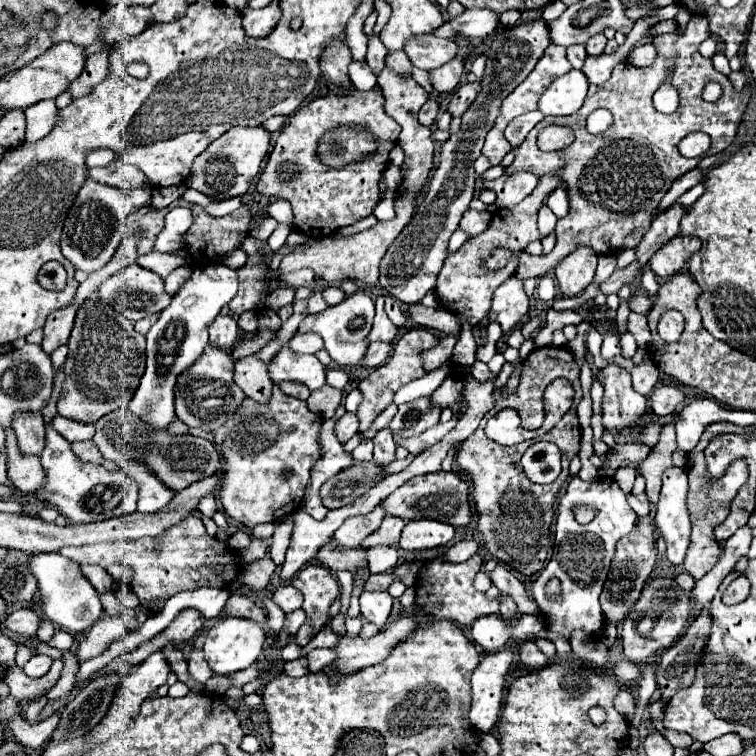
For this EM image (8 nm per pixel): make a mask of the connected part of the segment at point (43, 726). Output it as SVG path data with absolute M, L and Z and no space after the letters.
M12 706L14 710L8 710L8 728L12 730L14 738L28 750L40 750L44 748L50 740L52 740L52 732L56 730L58 726L58 720L60 720L60 714L52 714L40 722L24 722L22 714L20 714L20 708L18 706Z

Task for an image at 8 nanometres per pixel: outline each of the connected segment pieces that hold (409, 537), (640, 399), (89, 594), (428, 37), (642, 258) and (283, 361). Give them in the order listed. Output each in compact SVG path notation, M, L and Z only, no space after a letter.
M412 520L404 526L400 536L400 548L412 550L430 550L450 544L454 538L454 528L438 520Z
M608 364L598 372L604 384L602 426L604 430L632 430L646 416L646 396L632 388L630 372L618 364Z
M40 552L40 554L28 556L26 564L38 582L42 610L54 626L66 628L66 632L70 632L70 634L78 634L78 632L86 632L88 628L92 628L92 624L96 620L102 618L104 608L102 608L100 596L92 588L88 578L80 572L78 562L66 558L58 552Z
M424 34L410 38L404 44L404 52L412 58L412 64L422 70L434 70L456 58L458 44L452 38L440 40L434 34Z
M672 204L668 210L660 212L654 220L642 242L638 244L638 262L648 264L648 260L678 234L678 222L688 212L682 204Z
M288 346L268 364L268 372L274 384L300 382L308 386L308 390L316 390L326 382L326 366L314 354L292 354Z

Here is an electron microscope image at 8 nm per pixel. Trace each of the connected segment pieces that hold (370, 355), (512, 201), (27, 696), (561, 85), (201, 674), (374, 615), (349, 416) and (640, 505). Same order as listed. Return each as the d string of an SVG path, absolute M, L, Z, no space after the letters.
M372 342L364 354L364 360L362 360L362 366L366 368L376 368L380 364L386 362L390 354L390 344L384 344L384 342Z
M516 172L516 174L502 174L498 180L484 182L484 188L496 192L496 206L498 208L512 208L520 203L532 190L538 186L538 176L530 172Z
M64 656L54 660L48 674L44 674L42 678L30 678L24 674L22 668L12 666L6 670L4 682L10 686L10 696L14 696L20 704L30 704L54 688L54 684L62 674L62 668L64 668Z
M570 70L556 78L538 102L544 116L568 116L580 110L588 92L588 78L582 70Z
M192 650L190 658L188 658L188 672L190 678L198 684L206 684L208 678L212 676L212 670L208 666L208 662L204 660L204 652L202 650Z
M362 592L360 594L360 612L362 616L376 624L378 628L384 628L388 622L388 616L392 612L392 596L388 592Z
M346 412L342 418L338 418L338 420L336 420L336 428L334 428L338 440L344 444L344 442L350 440L354 434L358 434L358 424L360 424L360 422L358 422L358 416L352 414L352 412Z
M642 492L642 494L638 494L638 496L628 494L628 502L630 502L630 506L636 510L638 516L648 516L648 514L650 514L650 506L652 506L652 504L650 504L646 492Z

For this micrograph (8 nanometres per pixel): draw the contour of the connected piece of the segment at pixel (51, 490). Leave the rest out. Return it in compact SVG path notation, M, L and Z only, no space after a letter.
M46 422L44 428L46 428L46 448L40 460L46 470L48 482L38 490L42 502L46 496L46 502L56 506L56 510L60 510L60 514L66 516L74 524L102 522L114 516L126 516L126 514L136 512L136 496L138 496L136 482L132 482L122 472L108 472L100 464L80 462L72 454L70 442L54 430L52 422Z

